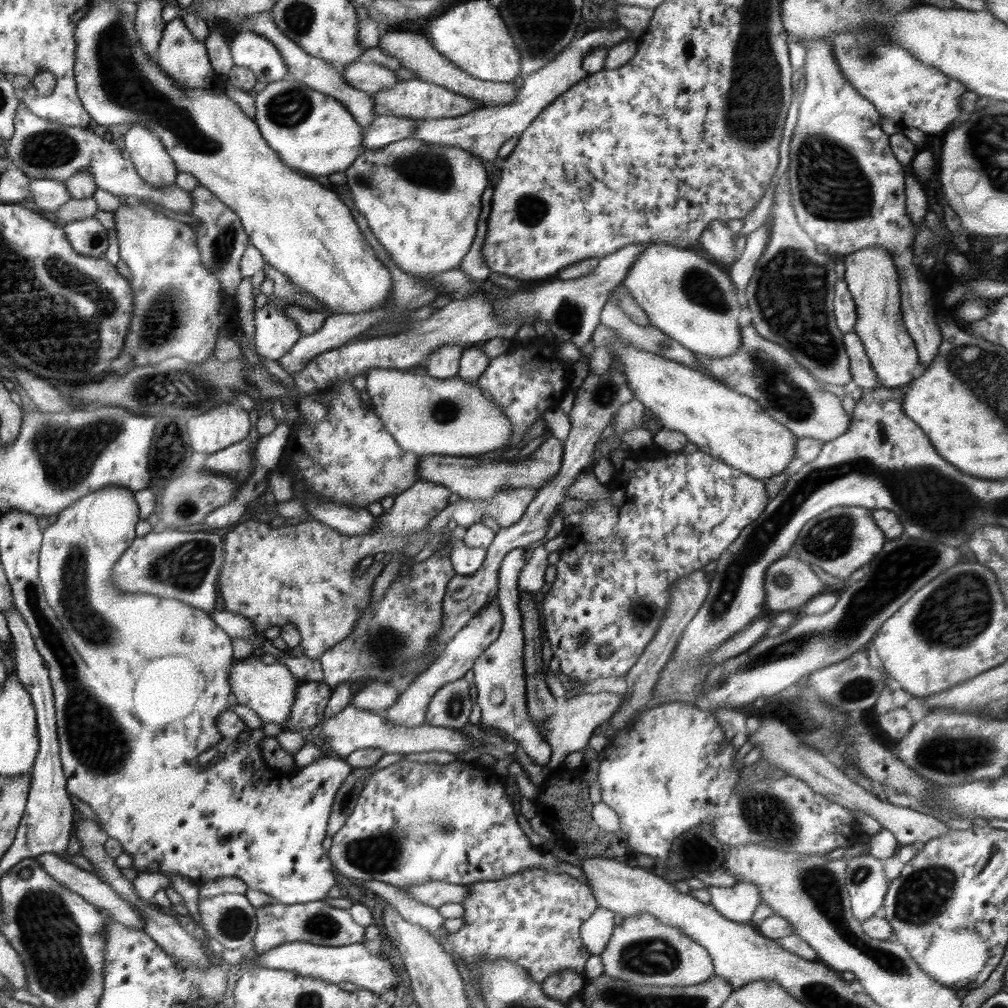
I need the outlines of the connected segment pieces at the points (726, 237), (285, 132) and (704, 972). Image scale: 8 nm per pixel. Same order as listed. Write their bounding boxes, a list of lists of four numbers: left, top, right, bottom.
[[700,220,737,264],[254,77,364,177],[599,913,715,987]]

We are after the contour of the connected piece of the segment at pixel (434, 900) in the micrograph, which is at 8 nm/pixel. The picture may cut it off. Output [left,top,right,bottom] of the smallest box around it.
[406,880,470,909]

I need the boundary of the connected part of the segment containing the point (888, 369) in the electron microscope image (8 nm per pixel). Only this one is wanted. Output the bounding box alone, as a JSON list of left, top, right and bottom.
[844,247,922,389]

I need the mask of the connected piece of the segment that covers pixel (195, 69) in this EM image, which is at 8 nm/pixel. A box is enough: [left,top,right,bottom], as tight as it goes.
[156,16,227,95]

